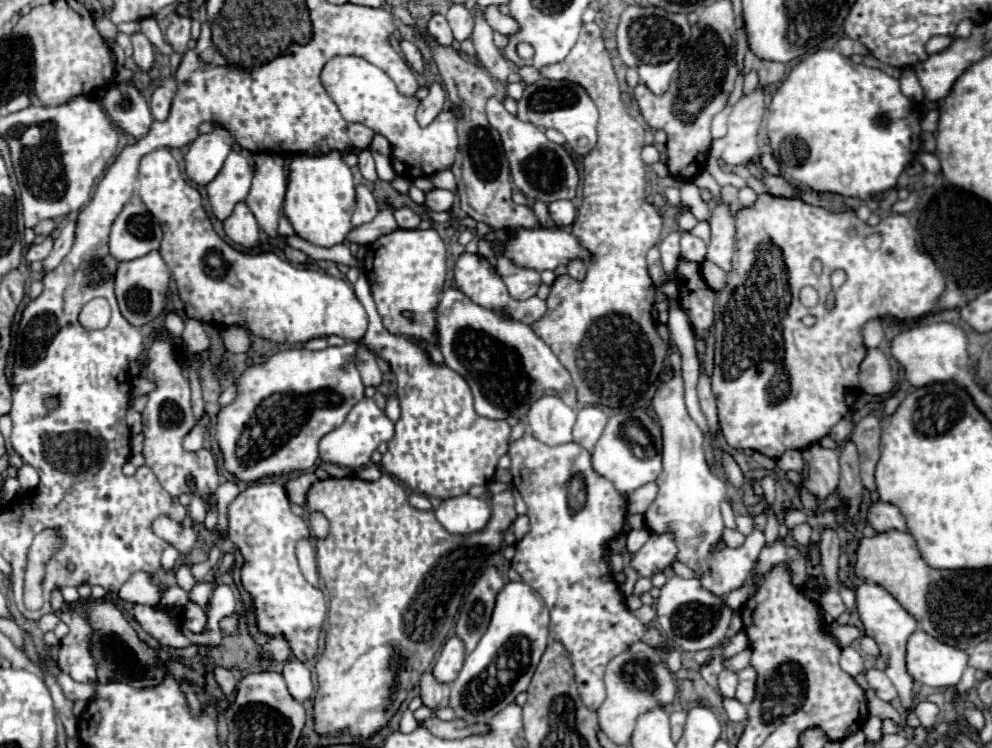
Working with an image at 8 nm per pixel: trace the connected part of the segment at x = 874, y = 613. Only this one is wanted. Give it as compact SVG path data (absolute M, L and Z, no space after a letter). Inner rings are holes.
M864 582L860 584L856 590L856 610L860 616L860 622L864 626L864 634L874 638L882 658L886 660L886 676L894 682L894 686L898 688L898 698L904 706L910 706L912 702L912 678L906 672L906 640L908 636L916 630L916 620L898 604L898 600L886 592L882 586L872 584L872 582Z

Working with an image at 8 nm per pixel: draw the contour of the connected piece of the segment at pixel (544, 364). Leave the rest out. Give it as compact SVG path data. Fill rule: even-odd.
M452 288L436 306L436 338L446 366L466 378L474 394L474 408L486 418L524 418L528 408L546 394L562 398L576 408L576 388L570 372L528 324L494 314Z

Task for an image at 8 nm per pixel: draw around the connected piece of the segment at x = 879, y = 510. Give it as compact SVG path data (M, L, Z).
M876 502L868 510L868 522L876 532L888 532L888 530L902 530L906 532L906 522L900 510L886 502Z

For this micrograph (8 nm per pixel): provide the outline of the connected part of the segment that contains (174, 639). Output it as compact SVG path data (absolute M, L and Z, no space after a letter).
M136 604L134 606L134 620L154 640L158 640L160 646L172 646L172 648L186 648L188 646L188 638L184 638L180 634L180 618L172 616L170 612L166 612L162 608Z

